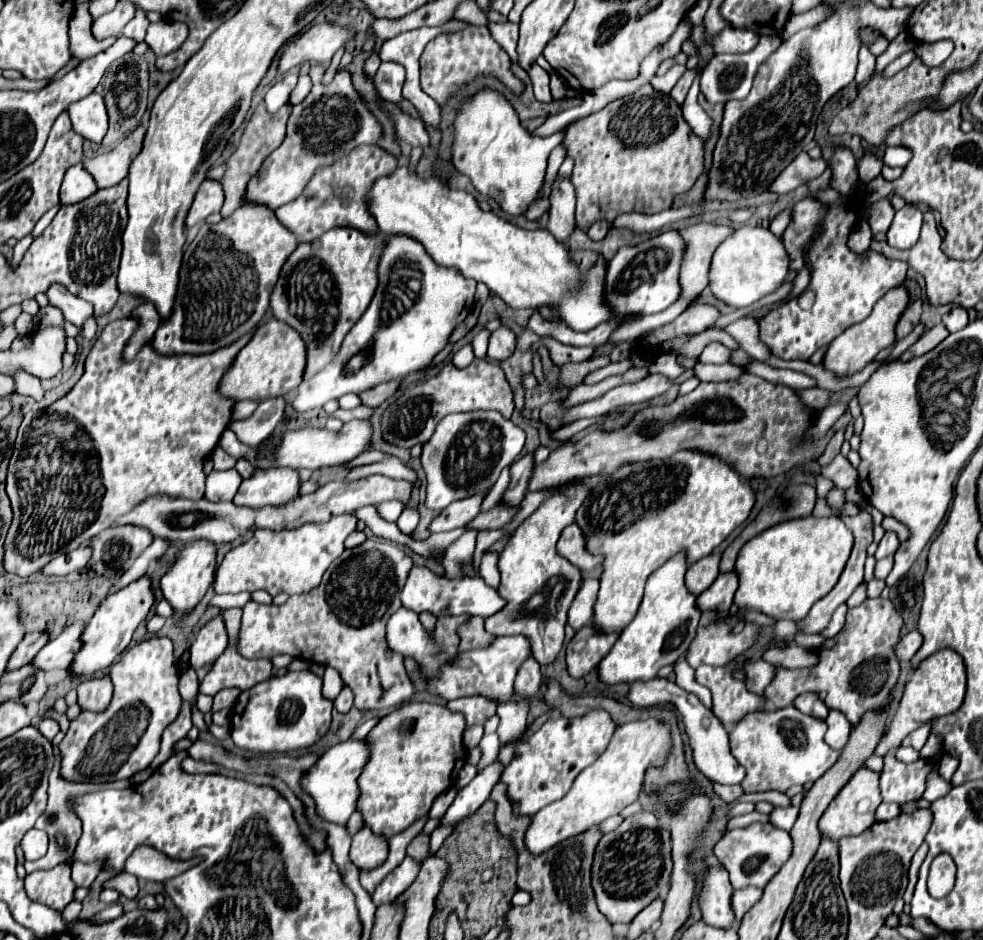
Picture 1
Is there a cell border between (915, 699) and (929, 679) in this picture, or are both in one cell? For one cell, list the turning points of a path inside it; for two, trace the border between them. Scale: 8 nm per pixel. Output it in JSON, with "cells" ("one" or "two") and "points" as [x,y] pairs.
{"cells":"one","points":[[923,688]]}

